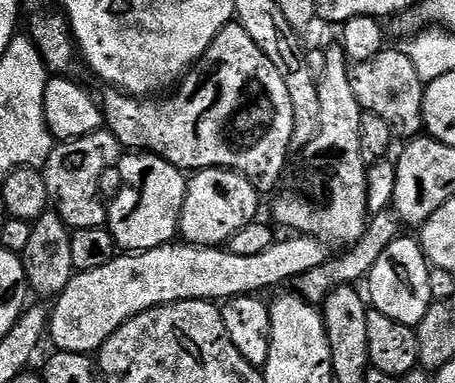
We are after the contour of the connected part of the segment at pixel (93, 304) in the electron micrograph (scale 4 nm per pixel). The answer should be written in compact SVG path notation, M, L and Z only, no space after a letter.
M286 236L283 240L275 240L271 246L264 248L257 256L236 256L228 248L217 246L191 246L189 242L175 240L160 248L139 250L137 252L122 252L104 268L95 268L93 272L75 273L70 283L52 302L49 311L49 341L54 341L55 351L76 352L77 354L93 355L102 349L102 345L128 320L137 314L148 312L157 306L167 306L173 302L184 300L204 300L221 304L228 298L244 296L245 294L261 295L261 290L269 286L282 286L285 282L293 283L304 272L312 272L312 268L320 268L331 257L332 250L327 243L309 236Z

